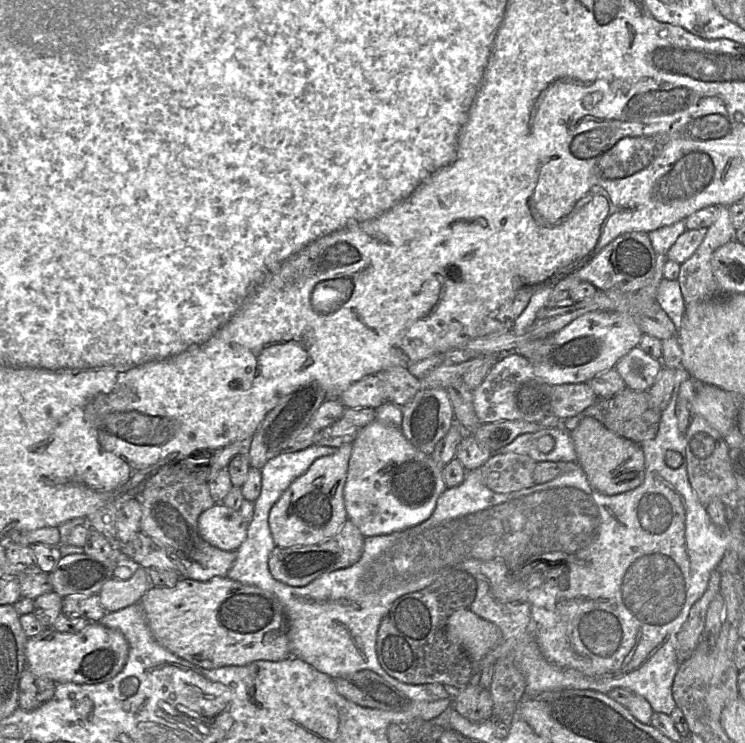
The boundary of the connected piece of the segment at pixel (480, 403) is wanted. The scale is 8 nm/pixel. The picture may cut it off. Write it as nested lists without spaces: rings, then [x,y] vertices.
[[[510,354],[498,359],[483,382],[474,390],[473,405],[481,423],[502,420],[540,422],[551,414],[553,386],[538,377],[530,361],[522,355]]]

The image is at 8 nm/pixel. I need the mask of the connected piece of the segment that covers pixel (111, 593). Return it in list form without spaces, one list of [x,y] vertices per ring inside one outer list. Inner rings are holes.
[[[136,567],[133,575],[127,580],[112,577],[105,582],[98,596],[106,612],[115,612],[139,603],[151,586],[148,570]]]

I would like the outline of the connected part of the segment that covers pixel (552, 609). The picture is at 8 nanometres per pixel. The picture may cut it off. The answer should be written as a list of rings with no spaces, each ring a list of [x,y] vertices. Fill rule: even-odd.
[[[674,405],[674,413],[675,423],[673,432],[669,433],[667,431],[665,433],[665,430],[660,431],[660,434],[655,438],[639,444],[645,457],[645,477],[643,482],[632,490],[615,495],[600,493],[590,485],[580,465],[545,483],[535,484],[531,487],[509,493],[497,493],[485,486],[479,468],[467,471],[465,479],[460,485],[447,487],[440,495],[433,514],[427,520],[391,534],[365,537],[362,556],[355,564],[323,574],[308,585],[298,587],[276,580],[269,571],[269,557],[276,547],[269,528],[269,513],[273,505],[291,483],[301,476],[316,459],[332,455],[338,448],[327,445],[313,445],[295,452],[281,453],[270,459],[261,469],[262,486],[260,495],[255,501],[253,518],[248,525],[246,539],[238,548],[236,560],[226,576],[242,584],[253,585],[267,590],[277,597],[287,616],[288,635],[293,657],[307,662],[316,670],[332,678],[354,674],[362,670],[370,670],[384,678],[392,686],[395,686],[387,676],[387,672],[381,667],[377,657],[377,637],[382,619],[398,598],[422,590],[450,572],[465,571],[475,578],[477,584],[476,596],[469,609],[479,617],[494,623],[502,631],[500,644],[480,662],[473,662],[474,672],[494,664],[500,658],[508,656],[514,660],[525,677],[526,687],[523,698],[533,697],[539,693],[556,689],[593,690],[607,694],[610,690],[621,687],[645,698],[654,712],[670,715],[676,707],[672,695],[672,684],[679,666],[676,655],[677,634],[687,620],[692,606],[707,589],[710,575],[718,568],[727,549],[727,538],[713,524],[706,507],[700,502],[690,484],[686,461],[688,440],[686,434],[680,432],[678,428],[676,405]],[[669,450],[678,452],[682,456],[682,463],[679,467],[672,468],[667,465],[665,457],[666,452]]]

